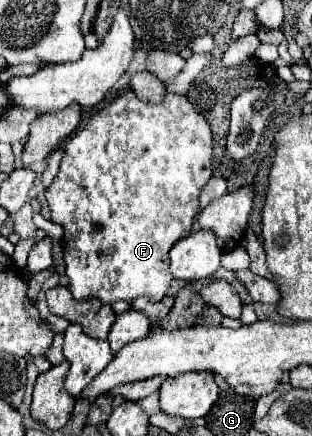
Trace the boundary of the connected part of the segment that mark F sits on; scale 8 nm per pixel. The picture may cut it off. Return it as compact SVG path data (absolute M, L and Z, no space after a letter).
M126 91L120 97L116 97L112 103L108 103L104 109L100 109L88 121L88 125L82 131L72 135L66 149L64 149L64 159L62 159L60 171L58 171L54 183L46 191L46 199L48 199L48 205L52 209L52 221L64 225L62 247L64 247L66 275L70 277L70 293L74 295L74 299L80 301L86 297L96 297L108 305L112 305L114 301L120 301L120 299L132 303L140 295L148 295L154 301L162 299L166 295L170 281L172 281L172 273L168 269L170 267L168 251L172 249L172 243L176 243L180 237L188 235L192 229L194 217L200 211L198 195L200 195L204 183L208 183L208 179L212 177L210 163L212 163L212 131L210 131L210 125L204 119L204 115L200 115L184 95L176 95L176 93L168 93L168 99L162 103L146 103L146 101L140 101L134 91Z

